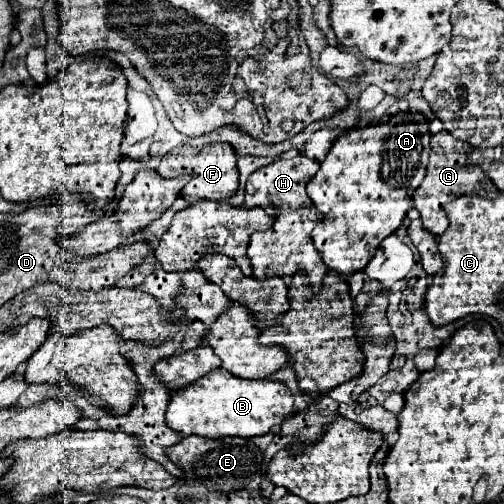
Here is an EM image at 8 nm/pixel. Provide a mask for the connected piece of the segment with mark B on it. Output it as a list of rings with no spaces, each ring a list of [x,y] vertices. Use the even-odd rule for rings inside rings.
[[[214,369],[196,383],[172,393],[166,421],[168,427],[182,435],[200,435],[210,439],[220,437],[256,437],[266,435],[274,425],[280,425],[294,407],[292,393],[284,383],[270,379],[238,379],[224,369]]]

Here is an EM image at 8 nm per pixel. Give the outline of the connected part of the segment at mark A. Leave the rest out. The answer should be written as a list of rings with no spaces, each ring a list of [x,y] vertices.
[[[398,113],[390,117],[388,123],[352,129],[348,133],[342,133],[334,141],[326,159],[320,165],[320,171],[306,185],[308,197],[322,213],[320,227],[312,231],[312,241],[316,241],[316,249],[328,269],[350,275],[362,271],[368,265],[376,247],[402,225],[408,209],[412,209],[412,193],[426,177],[428,153],[430,131],[428,121],[422,113]]]

